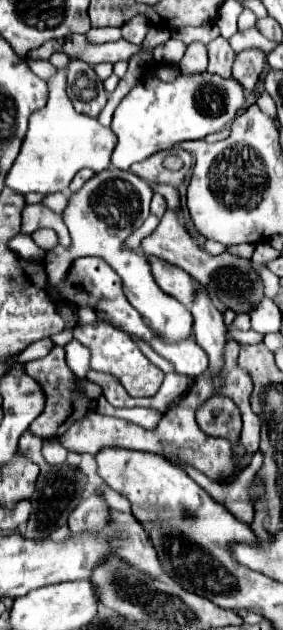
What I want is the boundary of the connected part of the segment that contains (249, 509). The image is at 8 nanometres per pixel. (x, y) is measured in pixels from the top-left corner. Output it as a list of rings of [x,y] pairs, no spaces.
[[[257,451],[253,456],[251,463],[239,474],[235,479],[235,483],[223,485],[223,483],[213,483],[209,481],[203,473],[195,471],[195,469],[185,469],[205,491],[211,493],[211,497],[219,503],[223,503],[235,517],[239,517],[241,521],[249,523],[253,519],[253,505],[249,501],[249,485],[253,481],[256,472],[261,468],[263,463],[263,455]]]

